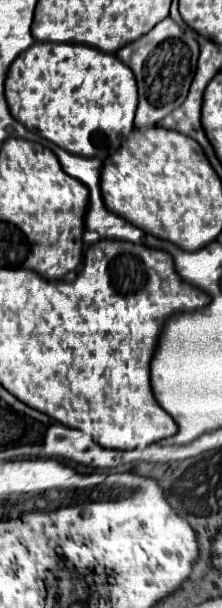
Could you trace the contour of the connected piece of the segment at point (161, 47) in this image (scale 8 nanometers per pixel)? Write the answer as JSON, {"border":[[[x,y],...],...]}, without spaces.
{"border":[[[165,18],[153,30],[149,30],[149,34],[141,36],[137,42],[131,42],[129,46],[123,46],[117,52],[117,58],[131,66],[137,78],[139,106],[135,126],[153,126],[161,118],[169,116],[187,98],[197,68],[199,44],[195,38],[185,36],[181,26],[177,26],[171,18]]]}

